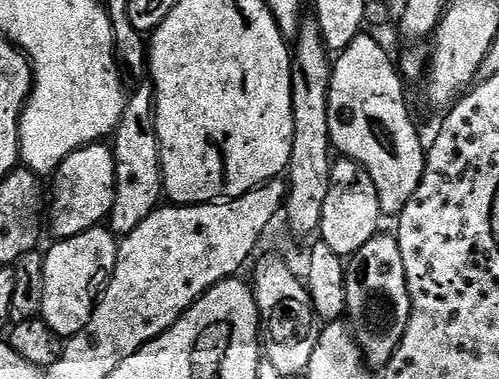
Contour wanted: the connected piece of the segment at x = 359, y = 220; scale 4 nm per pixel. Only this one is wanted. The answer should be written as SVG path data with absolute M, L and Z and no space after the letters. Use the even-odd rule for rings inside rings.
M350 158L334 161L331 168L331 188L327 191L327 200L323 203L323 220L319 231L320 241L342 260L348 260L367 244L382 229L383 215L379 208L379 192L375 192L375 183L358 162Z

